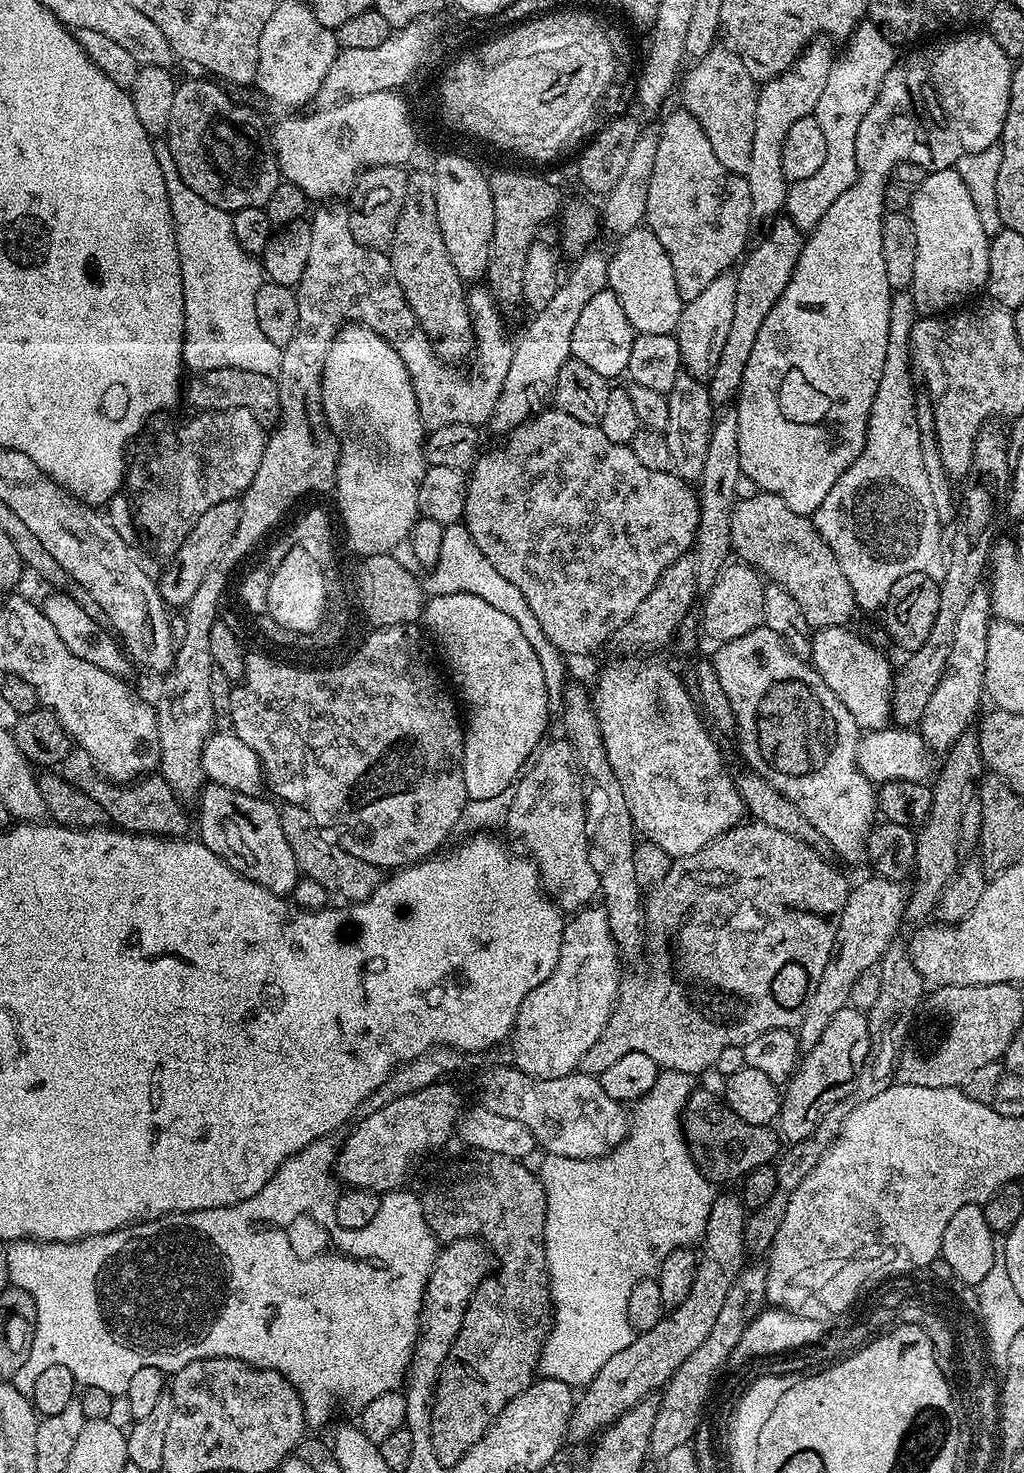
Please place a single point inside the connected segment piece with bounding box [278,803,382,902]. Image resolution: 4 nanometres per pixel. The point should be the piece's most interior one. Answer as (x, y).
(343, 875)

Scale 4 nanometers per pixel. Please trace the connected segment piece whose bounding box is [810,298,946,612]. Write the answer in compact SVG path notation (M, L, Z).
M893 299L890 306L890 338L886 342L886 366L882 366L882 379L878 381L878 394L874 394L874 406L870 406L868 433L862 454L844 471L842 478L830 486L830 494L810 519L816 525L818 534L834 550L850 590L854 590L857 609L872 612L883 609L890 594L890 586L902 574L926 574L937 582L944 579L946 548L940 545L942 523L934 508L930 494L930 482L922 466L920 431L916 421L917 393L912 392L914 374L910 369L908 342L912 328L918 319L915 304L911 299Z

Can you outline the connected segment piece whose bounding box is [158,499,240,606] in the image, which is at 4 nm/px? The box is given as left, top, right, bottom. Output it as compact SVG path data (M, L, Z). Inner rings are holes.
M230 499L223 500L218 506L210 506L210 510L206 510L206 514L202 514L202 518L194 522L190 534L186 534L180 543L175 545L176 557L169 562L168 569L158 576L160 597L164 599L165 605L187 606L190 598L194 598L194 590L198 590L202 578L221 559L230 538L234 538L239 517L239 503L235 499Z

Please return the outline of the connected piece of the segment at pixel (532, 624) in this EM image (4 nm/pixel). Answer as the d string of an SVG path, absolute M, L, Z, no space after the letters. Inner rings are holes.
M463 522L449 524L442 534L442 554L438 554L438 562L431 569L432 572L427 577L423 577L422 583L424 591L429 597L441 596L442 594L474 594L483 600L489 600L502 614L510 614L518 626L522 626L522 634L526 634L526 642L530 642L530 647L534 649L534 654L538 654L538 662L542 665L542 678L546 681L546 694L548 695L548 711L556 714L561 711L563 692L566 681L569 679L566 657L564 653L546 638L542 626L538 626L538 618L534 618L534 610L530 610L530 602L522 598L522 590L514 586L514 582L509 582L503 574L498 574L494 570L494 565L486 559L486 554L478 550L474 544L474 538L470 538L470 530Z

